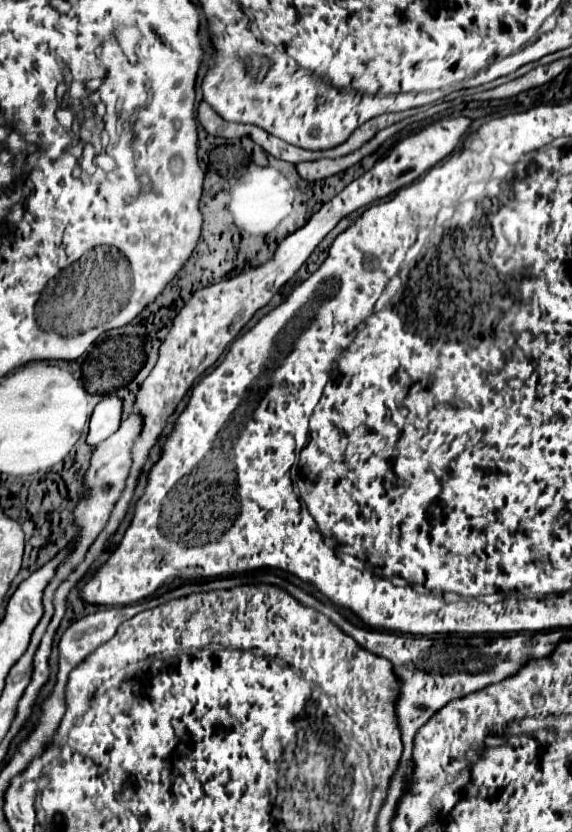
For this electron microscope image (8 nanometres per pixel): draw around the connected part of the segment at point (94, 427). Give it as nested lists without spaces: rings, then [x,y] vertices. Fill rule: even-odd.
[[[105,396],[95,406],[91,414],[89,436],[87,436],[87,442],[91,446],[97,446],[105,438],[109,438],[113,432],[117,432],[121,424],[121,410],[123,410],[123,400],[117,396]]]

